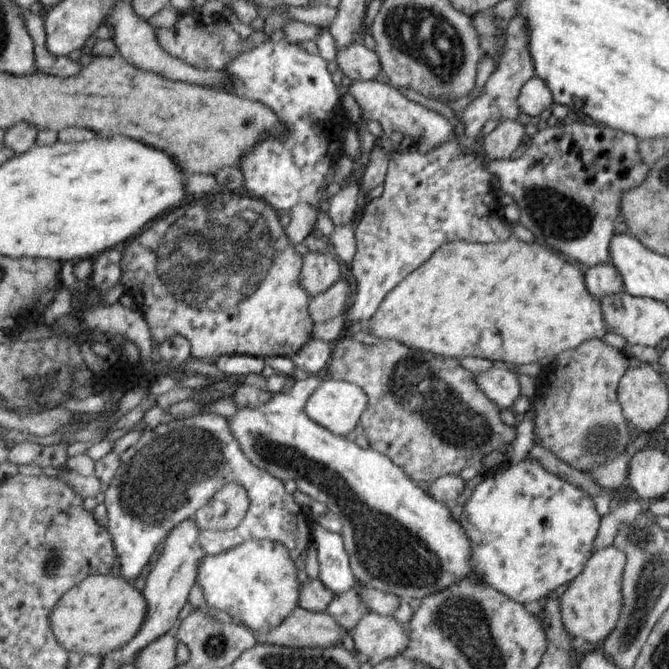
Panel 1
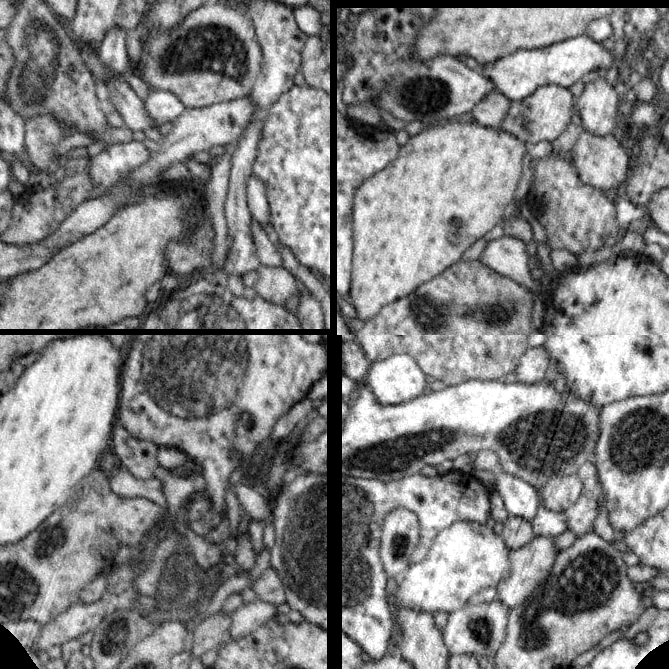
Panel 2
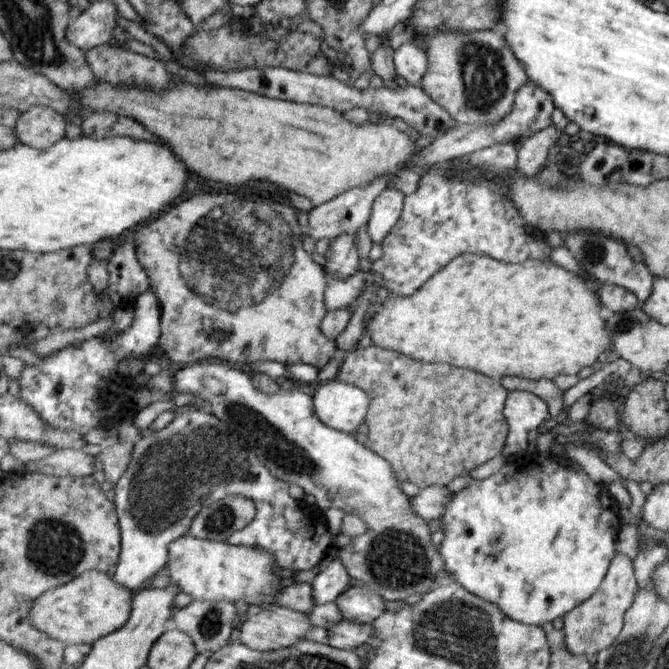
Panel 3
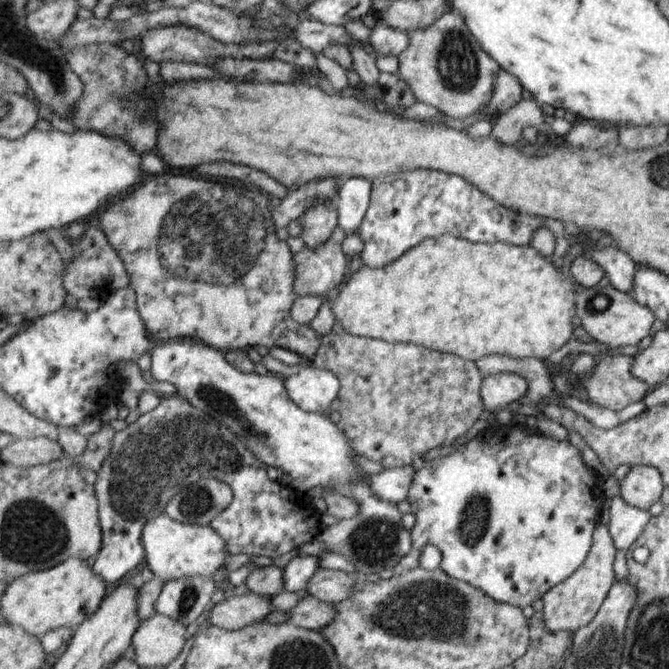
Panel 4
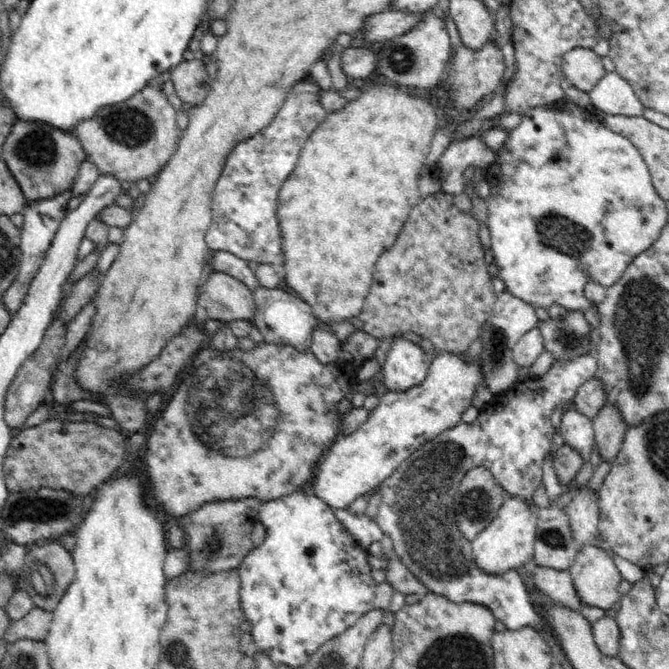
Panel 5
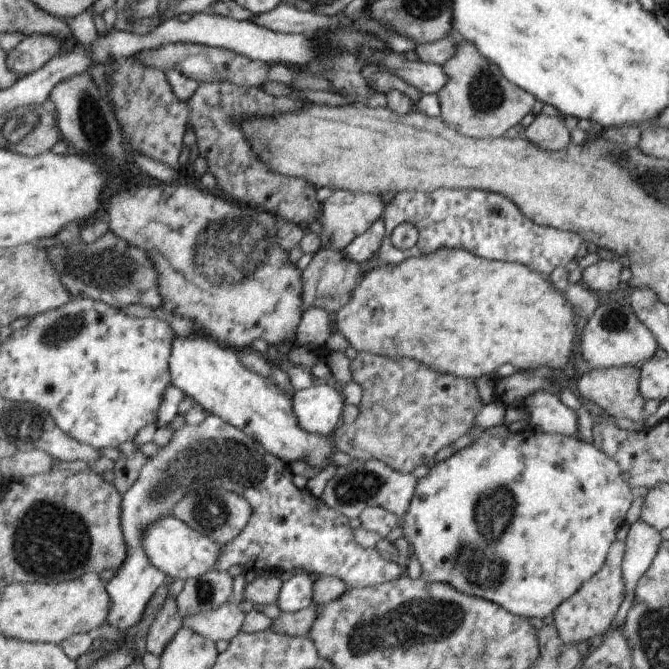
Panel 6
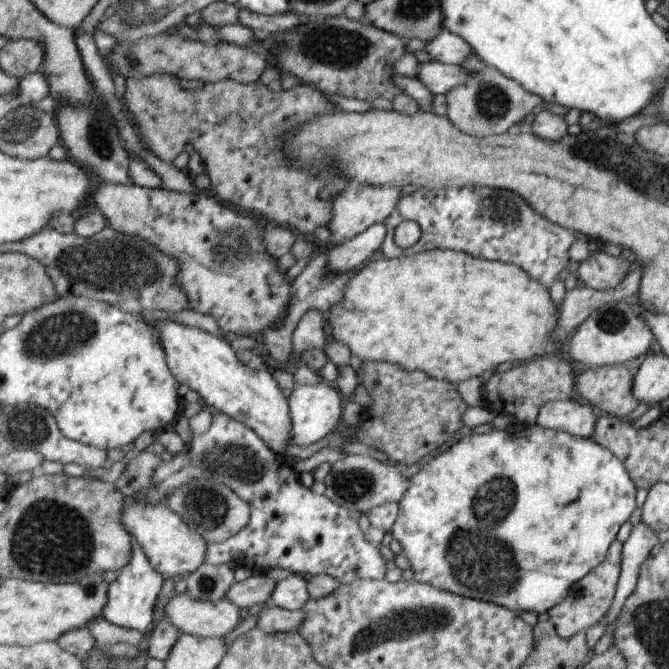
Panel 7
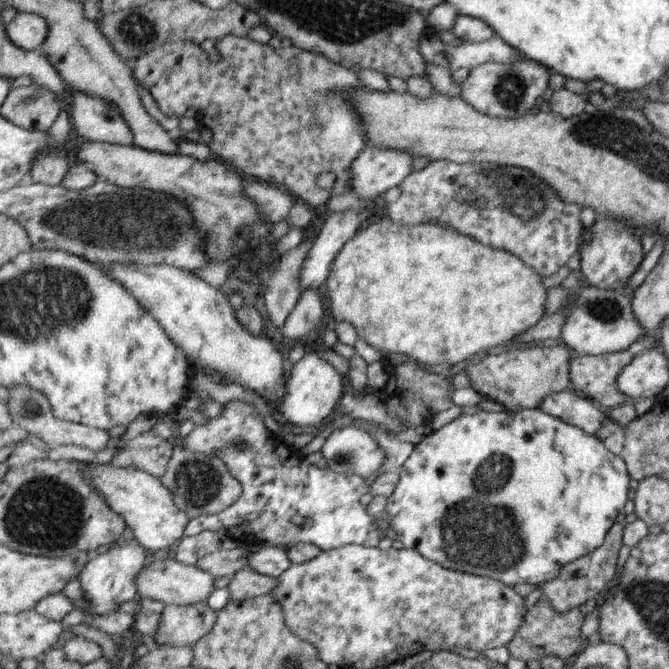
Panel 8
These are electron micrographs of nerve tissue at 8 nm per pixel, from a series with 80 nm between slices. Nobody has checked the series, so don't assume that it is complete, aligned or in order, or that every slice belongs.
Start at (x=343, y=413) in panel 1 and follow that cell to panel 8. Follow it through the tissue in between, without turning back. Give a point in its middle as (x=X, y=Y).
(x=315, y=390)

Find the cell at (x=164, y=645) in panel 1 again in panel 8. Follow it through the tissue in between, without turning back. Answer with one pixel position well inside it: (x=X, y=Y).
(x=183, y=625)

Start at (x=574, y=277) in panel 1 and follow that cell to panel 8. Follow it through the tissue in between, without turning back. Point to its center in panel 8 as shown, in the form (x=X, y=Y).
(x=426, y=293)

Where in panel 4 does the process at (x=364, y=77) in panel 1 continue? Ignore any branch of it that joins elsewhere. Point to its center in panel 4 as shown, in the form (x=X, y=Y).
(x=384, y=40)

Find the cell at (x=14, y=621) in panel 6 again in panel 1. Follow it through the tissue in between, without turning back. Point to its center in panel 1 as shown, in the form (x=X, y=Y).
(x=98, y=617)

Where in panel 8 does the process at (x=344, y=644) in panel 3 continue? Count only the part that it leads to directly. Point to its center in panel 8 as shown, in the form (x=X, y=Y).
(x=247, y=585)

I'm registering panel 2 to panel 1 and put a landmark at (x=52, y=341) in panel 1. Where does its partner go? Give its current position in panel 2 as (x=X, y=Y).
(x=142, y=537)

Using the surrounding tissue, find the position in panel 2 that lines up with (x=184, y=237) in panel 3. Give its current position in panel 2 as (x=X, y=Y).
(x=147, y=387)

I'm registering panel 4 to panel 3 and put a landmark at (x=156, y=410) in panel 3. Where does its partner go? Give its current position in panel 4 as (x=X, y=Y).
(x=131, y=397)

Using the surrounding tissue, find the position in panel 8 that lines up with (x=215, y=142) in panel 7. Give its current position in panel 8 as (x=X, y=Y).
(x=217, y=101)

